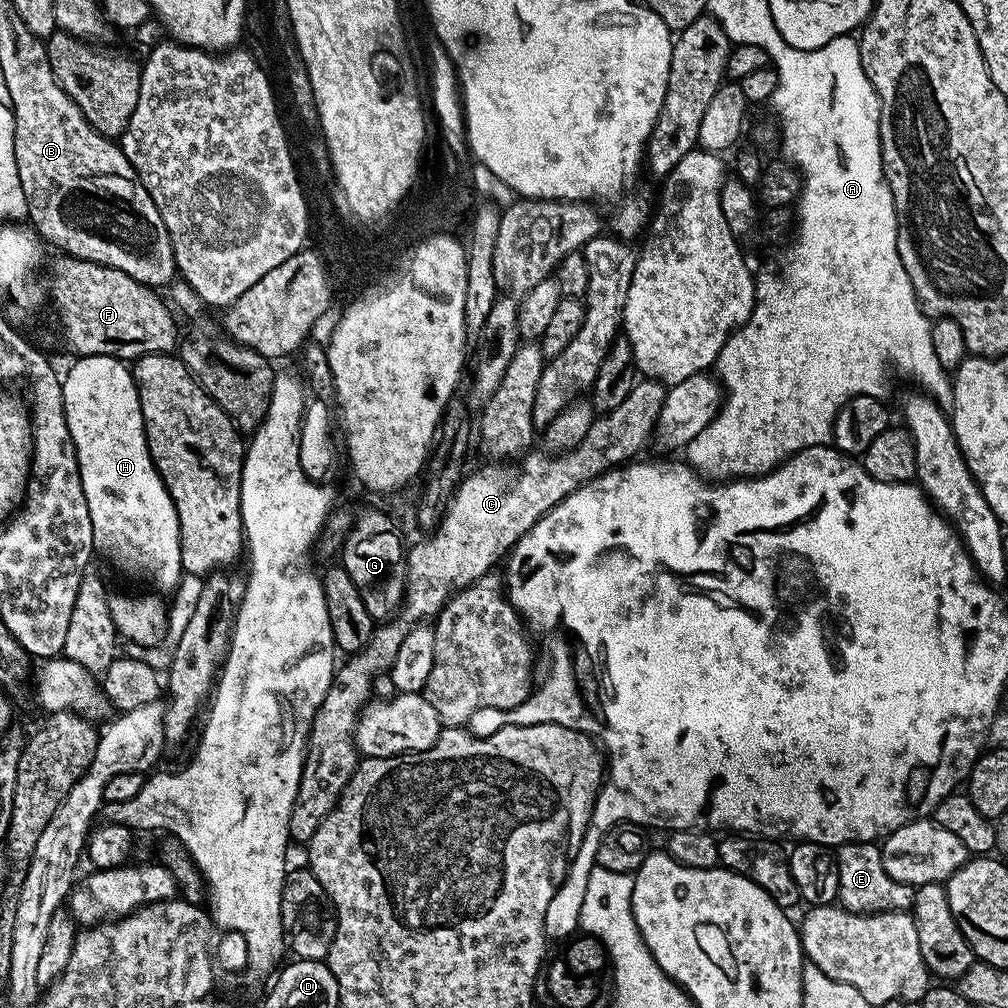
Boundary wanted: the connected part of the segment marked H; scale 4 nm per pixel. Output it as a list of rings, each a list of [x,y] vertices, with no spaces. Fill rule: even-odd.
[[[82,356],[73,359],[72,369],[63,373],[66,423],[77,452],[82,491],[93,526],[93,546],[120,572],[149,580],[160,588],[172,588],[182,577],[180,527],[174,502],[148,453],[140,395],[133,369],[115,356]]]

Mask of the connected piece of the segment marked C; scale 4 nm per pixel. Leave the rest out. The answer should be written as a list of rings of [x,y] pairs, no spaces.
[[[647,378],[637,379],[633,388],[626,395],[626,398],[623,399],[621,403],[614,410],[611,410],[610,413],[604,415],[597,415],[593,419],[592,425],[590,426],[590,431],[586,434],[586,438],[582,442],[578,442],[578,446],[574,446],[568,452],[558,452],[555,454],[549,454],[547,451],[539,450],[540,452],[529,451],[527,455],[519,461],[520,468],[516,469],[502,469],[502,466],[492,466],[496,468],[480,468],[477,470],[473,476],[465,475],[463,479],[459,481],[456,485],[456,491],[452,493],[452,498],[448,502],[447,508],[444,509],[444,517],[440,519],[440,523],[436,525],[435,528],[431,529],[427,533],[428,536],[425,540],[420,540],[416,545],[409,547],[406,552],[406,563],[408,566],[408,573],[406,574],[406,582],[404,583],[404,600],[400,604],[400,609],[396,611],[396,615],[392,617],[391,620],[385,620],[383,622],[377,623],[372,630],[372,637],[368,643],[367,648],[363,648],[362,651],[349,655],[348,660],[344,665],[341,663],[339,667],[335,669],[332,685],[330,690],[326,690],[326,698],[322,698],[322,702],[318,706],[318,714],[314,714],[314,722],[310,726],[310,734],[308,735],[308,749],[304,755],[304,765],[302,766],[302,778],[298,782],[298,794],[294,798],[294,806],[292,807],[292,813],[290,814],[290,822],[288,823],[288,835],[293,841],[296,840],[300,843],[300,846],[307,845],[308,841],[311,840],[312,835],[316,833],[316,827],[318,827],[322,821],[326,818],[326,814],[330,814],[330,810],[334,810],[337,799],[341,796],[342,793],[346,790],[346,786],[350,782],[350,778],[354,774],[356,765],[358,763],[358,753],[356,750],[356,745],[354,743],[356,738],[356,721],[359,717],[360,712],[364,709],[365,704],[369,703],[372,693],[372,682],[375,677],[383,677],[385,673],[389,671],[392,667],[392,663],[396,661],[396,655],[398,650],[402,650],[402,642],[406,642],[406,638],[410,634],[410,630],[416,624],[423,624],[425,622],[431,621],[433,618],[439,616],[441,610],[443,610],[444,605],[452,599],[454,595],[454,589],[467,588],[469,584],[472,584],[475,580],[480,580],[483,576],[489,575],[493,571],[492,568],[496,563],[501,563],[502,558],[507,557],[508,553],[511,552],[512,547],[519,540],[522,539],[527,532],[534,527],[554,506],[558,506],[558,502],[562,502],[570,494],[574,494],[574,490],[578,490],[586,482],[590,482],[594,478],[598,478],[604,472],[609,472],[611,468],[617,466],[624,466],[629,463],[633,458],[639,457],[636,456],[644,447],[648,444],[648,439],[653,439],[656,423],[660,417],[660,411],[664,405],[664,393],[666,391],[665,385],[661,384],[659,380],[649,380]]]

